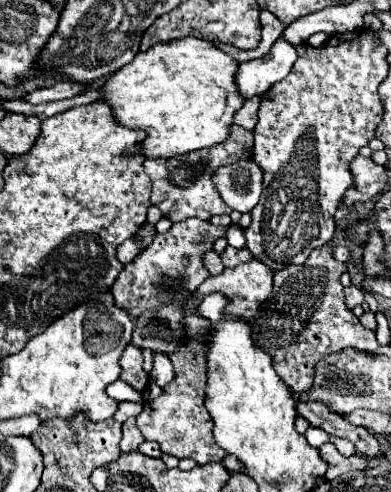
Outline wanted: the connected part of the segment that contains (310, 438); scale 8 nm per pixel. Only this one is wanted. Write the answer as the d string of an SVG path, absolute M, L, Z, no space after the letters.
M309 428L305 432L305 438L307 438L307 444L313 446L313 448L319 448L323 442L327 442L327 432L321 432L319 428Z

